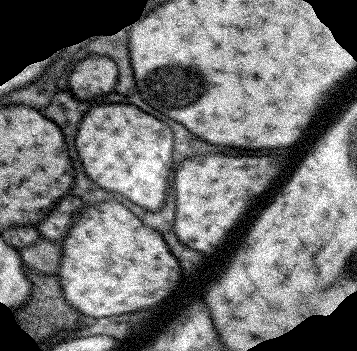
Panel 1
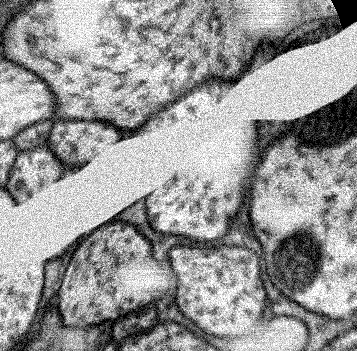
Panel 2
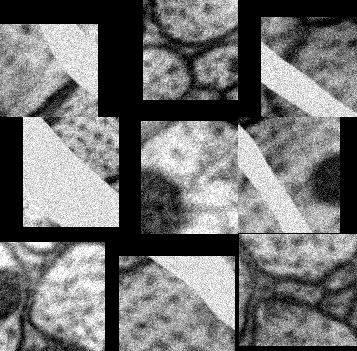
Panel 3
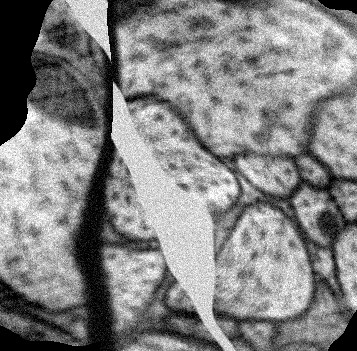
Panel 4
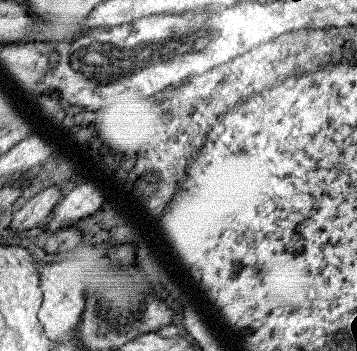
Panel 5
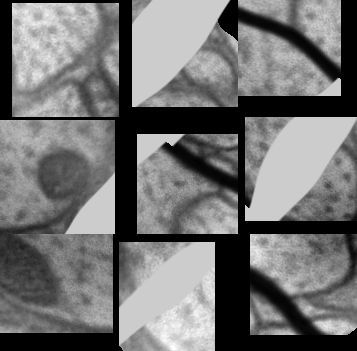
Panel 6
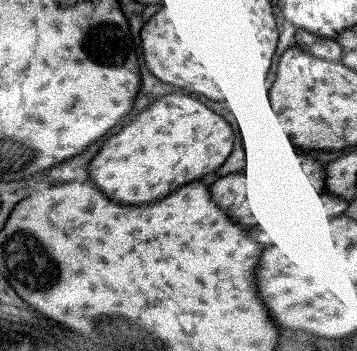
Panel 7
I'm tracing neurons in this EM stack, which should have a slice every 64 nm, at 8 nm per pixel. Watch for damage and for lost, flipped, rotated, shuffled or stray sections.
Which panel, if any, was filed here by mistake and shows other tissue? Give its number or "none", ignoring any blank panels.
5

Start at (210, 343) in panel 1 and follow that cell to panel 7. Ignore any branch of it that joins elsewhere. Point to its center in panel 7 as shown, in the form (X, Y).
(306, 281)

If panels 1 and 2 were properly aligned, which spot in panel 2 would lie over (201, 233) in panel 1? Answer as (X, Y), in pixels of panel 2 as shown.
(165, 208)

